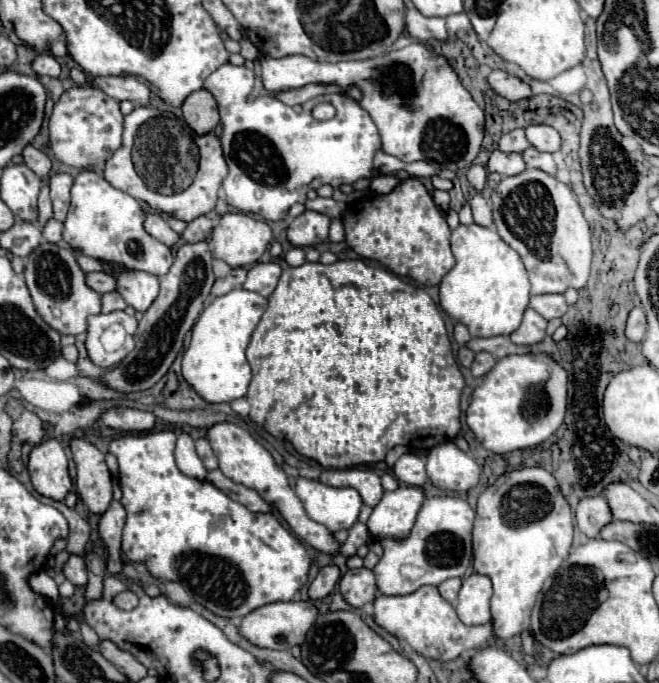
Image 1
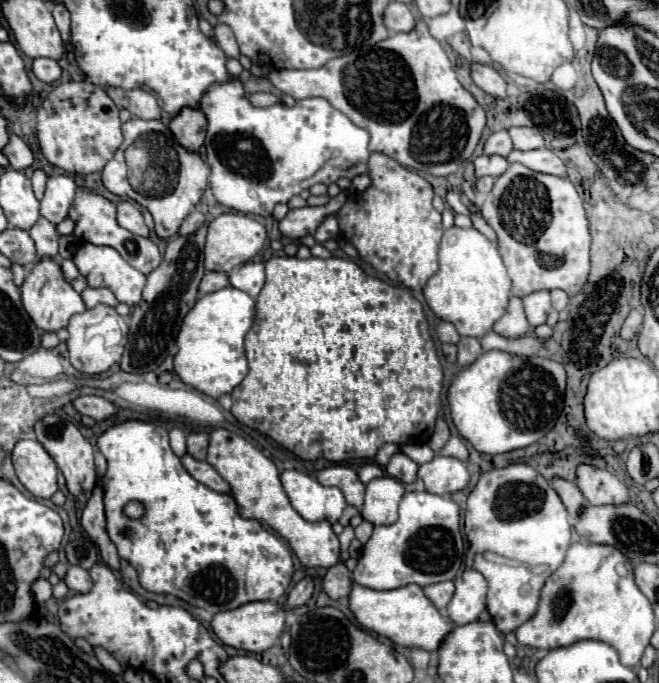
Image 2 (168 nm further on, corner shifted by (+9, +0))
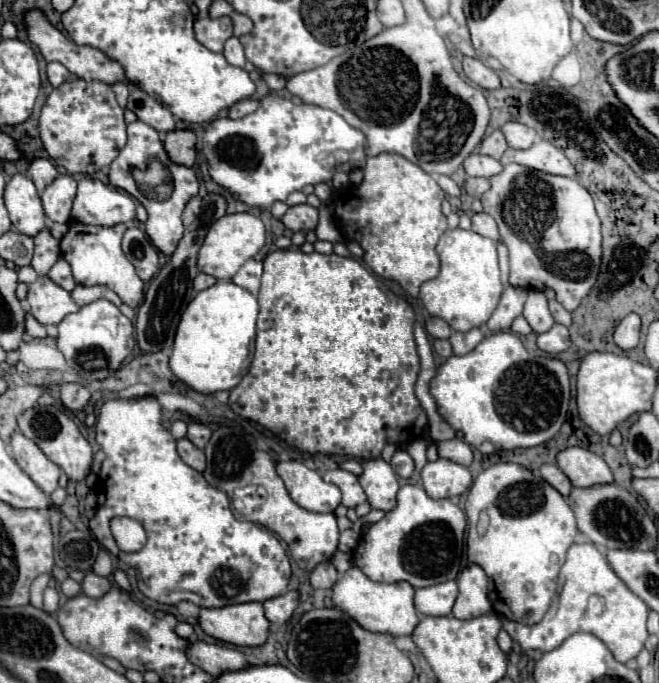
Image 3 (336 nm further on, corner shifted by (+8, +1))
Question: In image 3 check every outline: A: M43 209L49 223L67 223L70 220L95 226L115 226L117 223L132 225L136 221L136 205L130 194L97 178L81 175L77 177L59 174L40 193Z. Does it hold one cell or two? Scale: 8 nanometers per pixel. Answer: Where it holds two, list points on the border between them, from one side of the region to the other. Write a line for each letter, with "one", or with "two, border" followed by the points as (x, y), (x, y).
A: two, border (78, 179), (70, 211), (71, 219)

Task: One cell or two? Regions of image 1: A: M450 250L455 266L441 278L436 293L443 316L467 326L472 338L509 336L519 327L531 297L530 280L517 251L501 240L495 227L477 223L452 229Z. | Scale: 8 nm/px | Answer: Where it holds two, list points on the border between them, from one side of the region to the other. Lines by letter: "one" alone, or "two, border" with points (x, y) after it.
A: one

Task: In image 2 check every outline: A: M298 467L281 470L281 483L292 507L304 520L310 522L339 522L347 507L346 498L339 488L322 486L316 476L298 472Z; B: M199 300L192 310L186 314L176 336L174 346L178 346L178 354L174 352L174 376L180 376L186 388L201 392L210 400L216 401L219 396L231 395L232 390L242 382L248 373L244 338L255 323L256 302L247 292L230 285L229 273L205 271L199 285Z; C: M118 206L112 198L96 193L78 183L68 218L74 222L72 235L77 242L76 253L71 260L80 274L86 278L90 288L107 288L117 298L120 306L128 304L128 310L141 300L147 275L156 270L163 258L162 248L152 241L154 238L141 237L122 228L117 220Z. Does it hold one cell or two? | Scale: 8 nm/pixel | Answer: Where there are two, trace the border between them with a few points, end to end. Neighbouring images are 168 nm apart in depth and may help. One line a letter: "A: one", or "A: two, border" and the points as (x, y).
A: one
B: two, border (229, 285), (214, 291), (200, 296)
C: two, border (77, 242), (88, 241), (94, 245), (112, 247), (124, 259), (146, 275)

